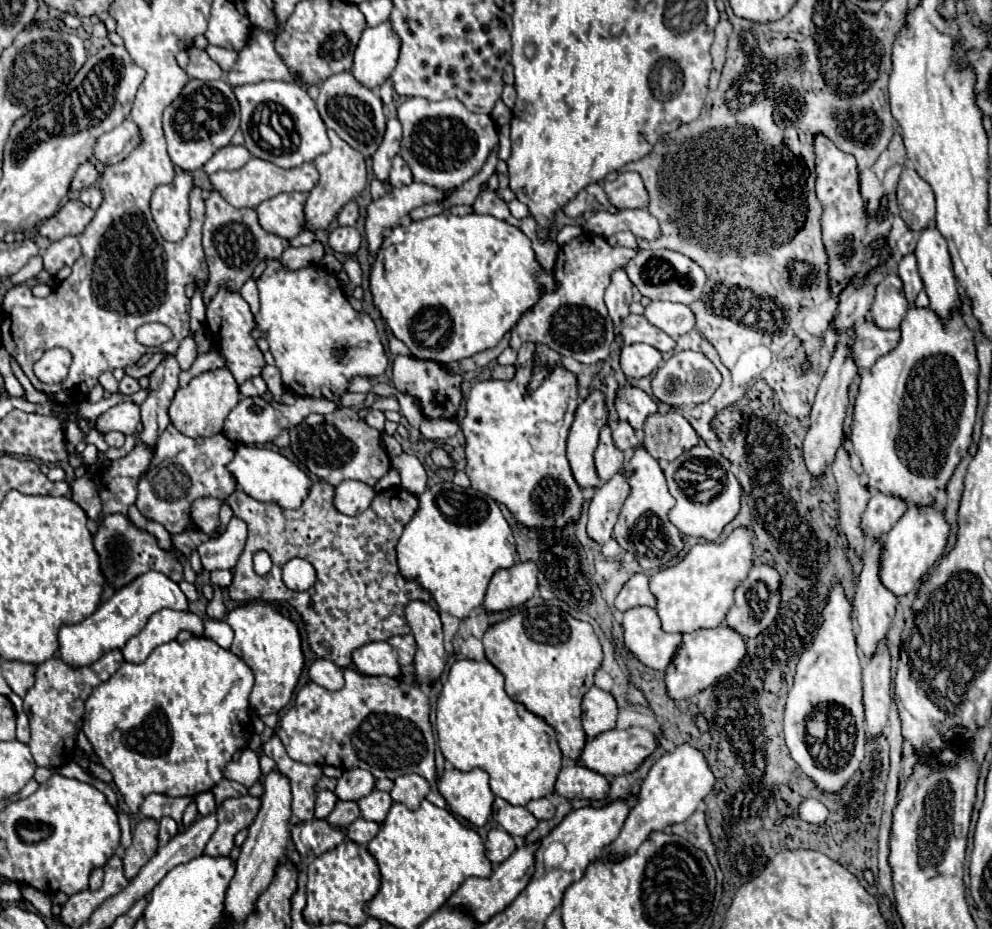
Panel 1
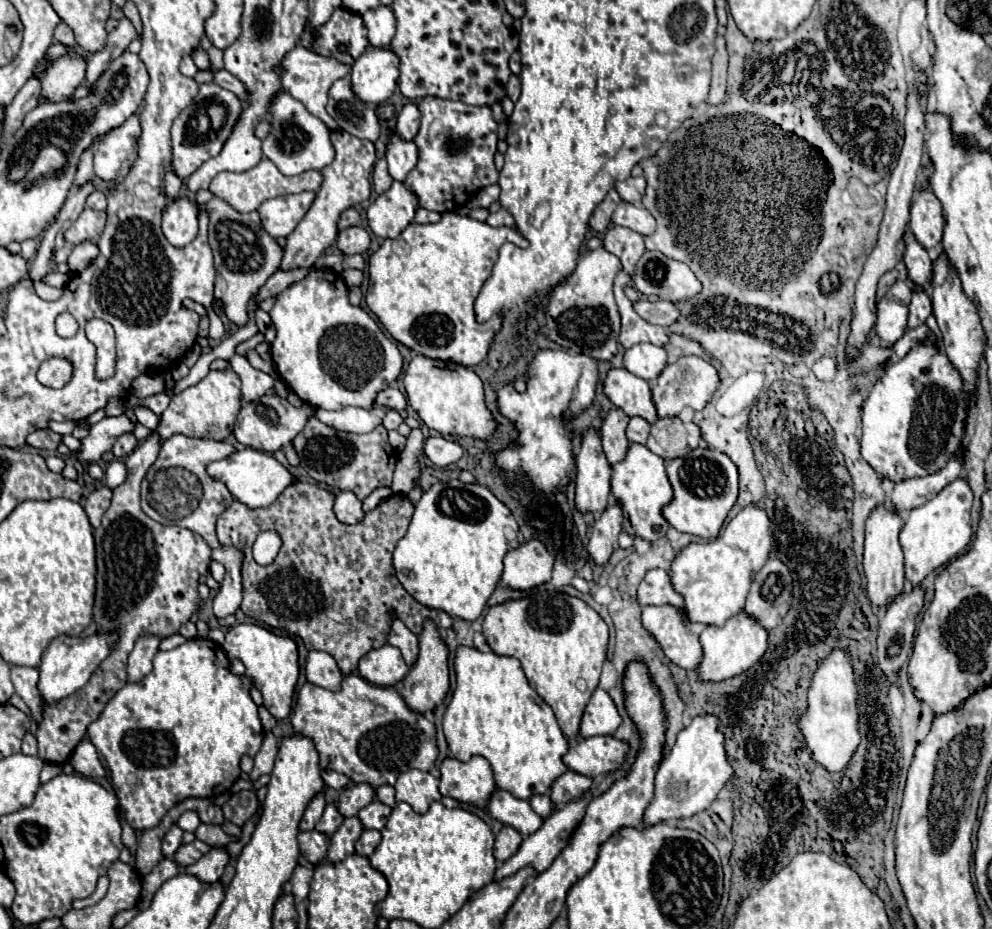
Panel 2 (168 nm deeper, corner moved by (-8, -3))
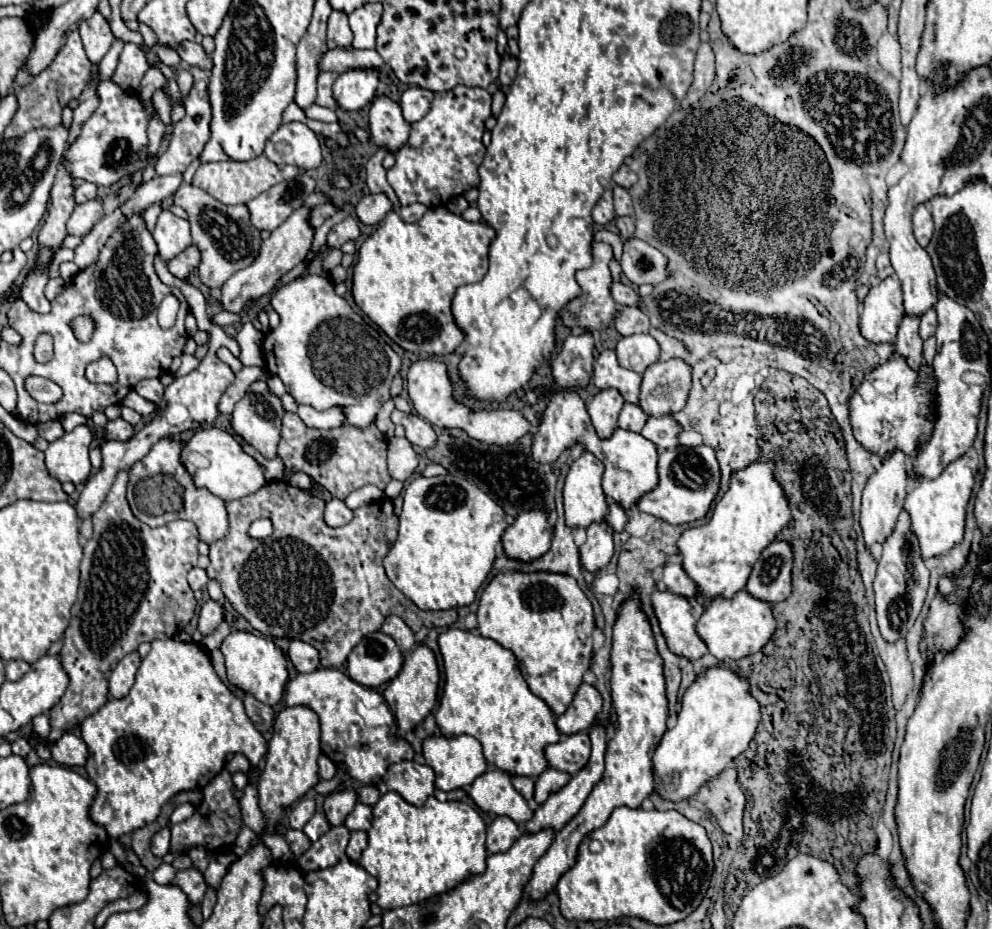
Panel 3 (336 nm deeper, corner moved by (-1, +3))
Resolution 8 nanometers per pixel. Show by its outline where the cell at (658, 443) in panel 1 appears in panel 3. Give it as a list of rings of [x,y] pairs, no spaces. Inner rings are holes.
[[[671,415],[665,417],[649,417],[645,427],[641,429],[641,435],[655,443],[659,449],[673,449],[677,447],[677,435],[681,433],[681,425]]]

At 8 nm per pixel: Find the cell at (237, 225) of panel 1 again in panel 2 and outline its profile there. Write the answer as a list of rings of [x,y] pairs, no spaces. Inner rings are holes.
[[[212,197],[208,203],[200,205],[200,209],[206,209],[210,215],[208,237],[210,237],[210,247],[214,251],[214,265],[218,273],[216,299],[224,303],[226,317],[240,327],[246,323],[248,299],[254,293],[258,293],[260,287],[266,283],[266,279],[280,267],[284,251],[276,243],[276,239],[264,231],[258,211],[238,213],[220,197]]]

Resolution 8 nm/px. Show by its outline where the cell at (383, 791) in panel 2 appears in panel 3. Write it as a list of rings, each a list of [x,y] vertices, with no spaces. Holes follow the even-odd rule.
[[[365,785],[365,787],[359,789],[357,795],[359,795],[359,801],[365,803],[365,805],[369,805],[369,807],[373,807],[373,805],[379,801],[379,791],[377,791],[377,787]]]

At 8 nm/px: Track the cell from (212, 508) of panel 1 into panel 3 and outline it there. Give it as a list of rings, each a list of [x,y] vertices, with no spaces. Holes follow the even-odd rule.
[[[271,481],[263,485],[257,493],[229,501],[229,535],[211,543],[207,575],[211,581],[221,585],[223,595],[231,601],[233,609],[247,619],[247,623],[267,637],[287,637],[301,639],[319,651],[323,667],[343,667],[351,649],[369,633],[379,631],[383,619],[389,613],[403,615],[401,619],[417,633],[421,627],[451,627],[457,621],[457,611],[421,611],[413,601],[409,601],[385,575],[383,559],[389,553],[393,541],[397,539],[397,517],[393,513],[393,503],[381,499],[373,505],[361,507],[361,515],[347,523],[345,527],[327,527],[323,518],[325,502],[299,487],[285,481]],[[257,519],[271,519],[273,533],[267,539],[249,537],[249,525]],[[317,565],[325,567],[329,575],[319,575]]]

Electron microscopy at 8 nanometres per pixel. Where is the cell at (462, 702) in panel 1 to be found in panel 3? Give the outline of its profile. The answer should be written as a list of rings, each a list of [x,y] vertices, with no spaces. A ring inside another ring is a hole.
[[[449,629],[441,633],[437,643],[445,667],[445,687],[435,715],[441,733],[445,737],[457,737],[463,733],[471,735],[483,745],[485,759],[495,767],[499,767],[501,771],[509,775],[525,775],[533,779],[539,777],[547,769],[547,759],[543,751],[549,743],[559,741],[559,731],[555,727],[553,711],[547,707],[547,703],[541,697],[529,691],[529,685],[519,671],[519,661],[515,659],[515,655],[509,649],[501,647],[497,641],[463,629]]]

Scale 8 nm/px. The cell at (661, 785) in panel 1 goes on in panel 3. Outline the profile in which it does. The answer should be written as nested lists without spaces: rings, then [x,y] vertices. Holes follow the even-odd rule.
[[[709,667],[699,675],[681,699],[677,725],[667,729],[653,755],[655,789],[669,801],[681,801],[721,773],[749,747],[761,725],[761,705],[749,693],[749,679],[729,667]]]

